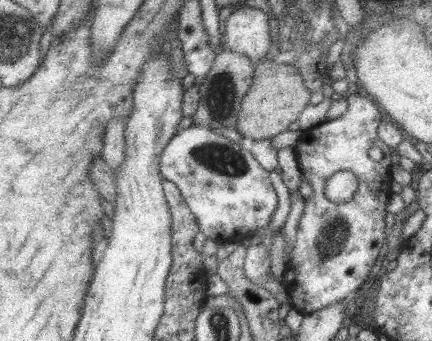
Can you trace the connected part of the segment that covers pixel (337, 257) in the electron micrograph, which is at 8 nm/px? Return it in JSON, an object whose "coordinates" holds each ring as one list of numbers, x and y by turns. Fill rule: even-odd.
{"coordinates":[[351,94,347,101,347,111,341,117,309,128,294,145,302,173,313,188,312,195,304,201,296,242,283,274,289,302,300,313,317,312,323,306,345,299,364,285,371,267,387,243,385,206,392,195,392,152,378,137,378,127,385,118,377,103,361,94],[375,146,383,148,384,158,380,161,369,156,369,149],[347,170,358,177,360,185,351,201,335,203,325,193,326,181,337,171]]}

